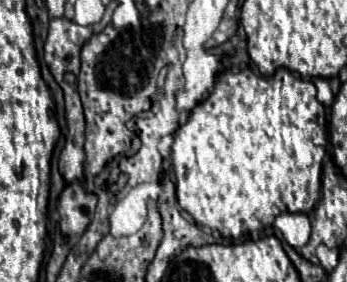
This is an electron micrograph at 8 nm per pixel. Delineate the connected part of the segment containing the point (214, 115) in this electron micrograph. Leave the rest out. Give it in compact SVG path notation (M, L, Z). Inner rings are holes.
M240 69L240 71L224 71L214 89L210 91L210 95L200 101L188 115L184 125L178 125L178 129L174 131L174 143L172 143L172 169L176 175L176 197L178 203L184 211L188 211L192 215L192 219L202 225L208 227L212 231L218 231L220 235L228 237L228 239L238 239L247 233L260 232L268 225L274 223L276 215L280 213L308 213L312 211L312 207L316 205L316 201L320 199L320 185L322 185L322 159L326 153L326 109L324 105L316 99L316 87L312 81L302 79L300 75L292 73L290 69L278 69L274 75L264 77L264 75L256 75L250 69Z

